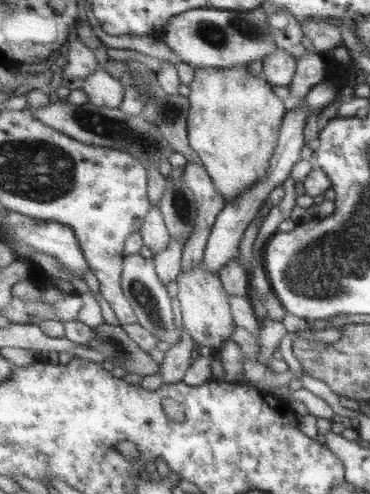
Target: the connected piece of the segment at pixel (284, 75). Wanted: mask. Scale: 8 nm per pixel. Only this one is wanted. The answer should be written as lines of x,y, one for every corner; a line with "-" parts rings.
276,47
262,60
260,77
272,86
288,86
296,69
296,60
282,48

